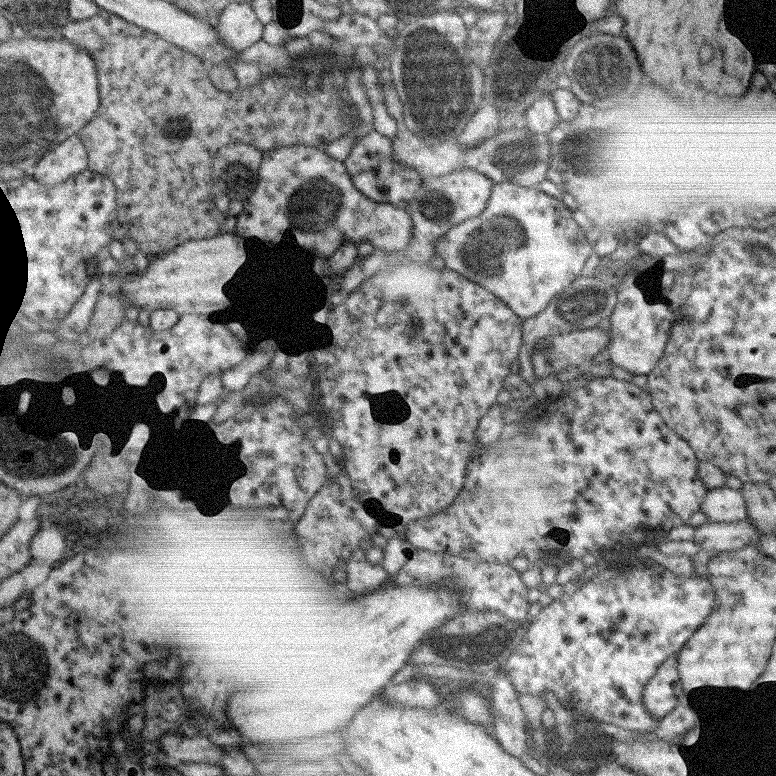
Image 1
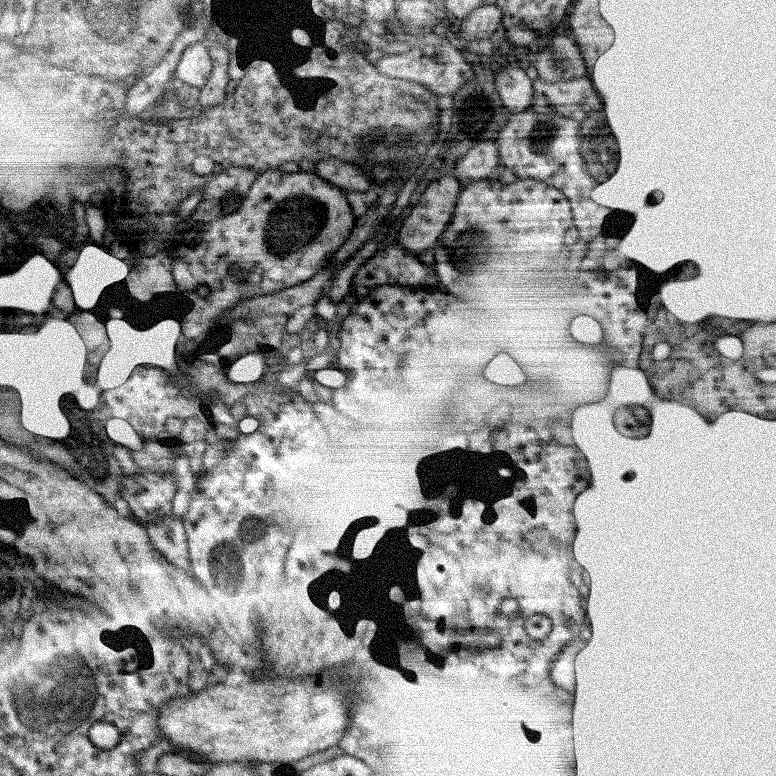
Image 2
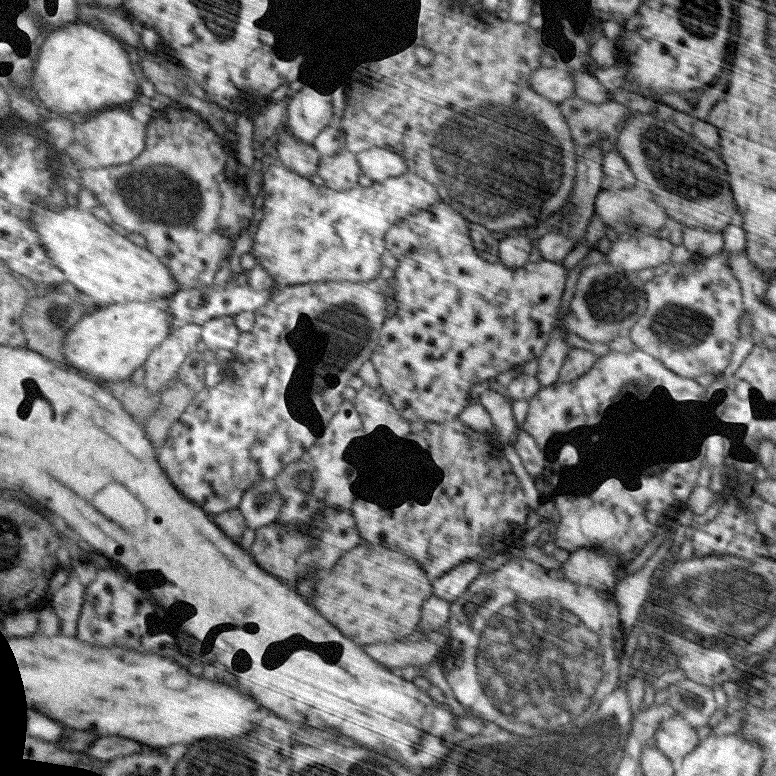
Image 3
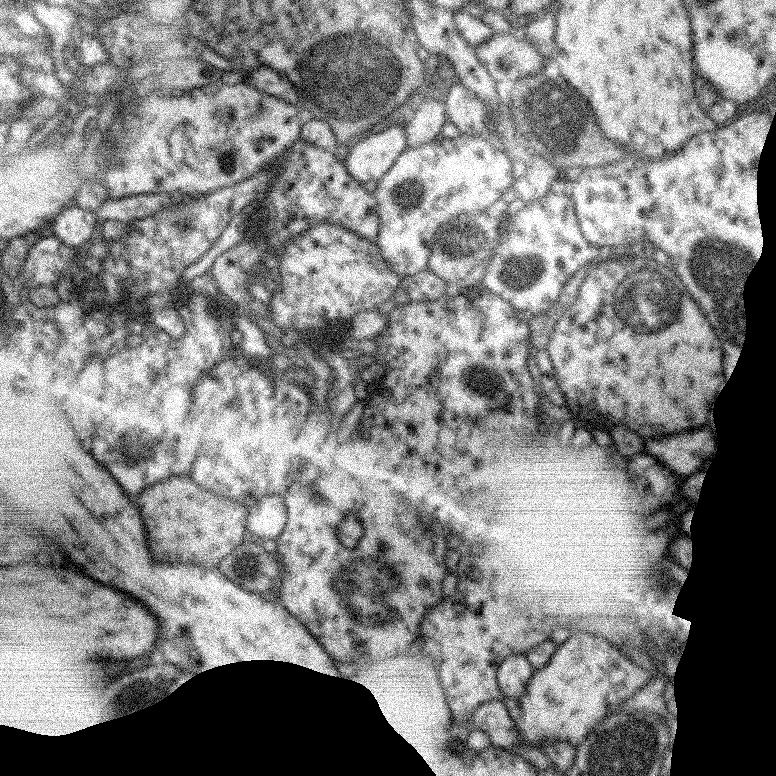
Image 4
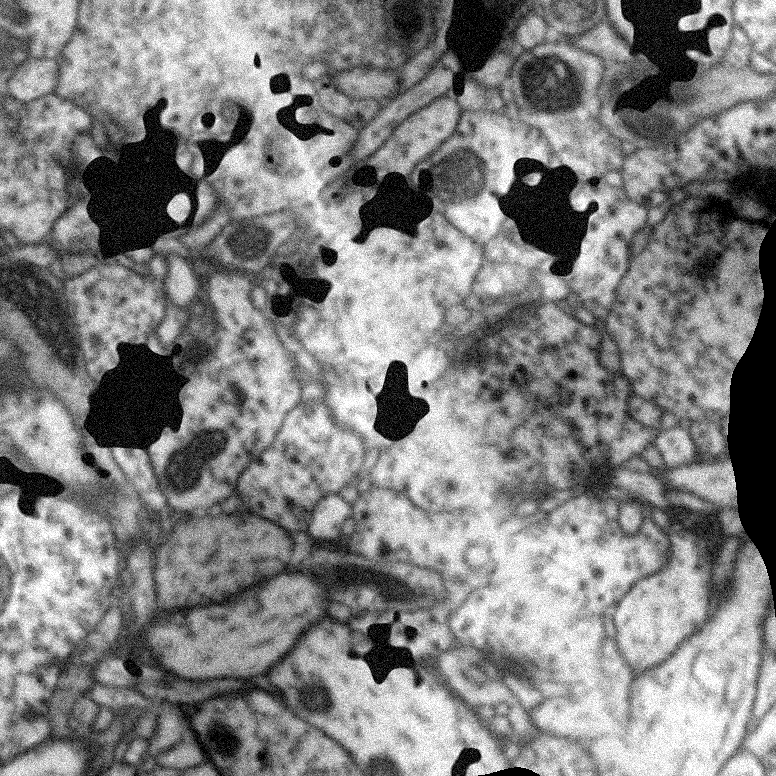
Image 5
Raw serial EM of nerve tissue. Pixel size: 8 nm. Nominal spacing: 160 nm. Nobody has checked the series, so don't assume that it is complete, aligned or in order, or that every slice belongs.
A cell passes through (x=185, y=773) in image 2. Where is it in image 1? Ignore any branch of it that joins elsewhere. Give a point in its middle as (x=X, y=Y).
(x=185, y=750)

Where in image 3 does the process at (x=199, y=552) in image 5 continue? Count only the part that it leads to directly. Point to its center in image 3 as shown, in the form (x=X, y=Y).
(x=375, y=594)

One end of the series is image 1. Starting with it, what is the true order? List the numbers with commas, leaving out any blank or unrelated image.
1, 5, 2, 4, 3

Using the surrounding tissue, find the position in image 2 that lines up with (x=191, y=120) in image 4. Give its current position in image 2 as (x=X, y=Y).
(x=248, y=226)

